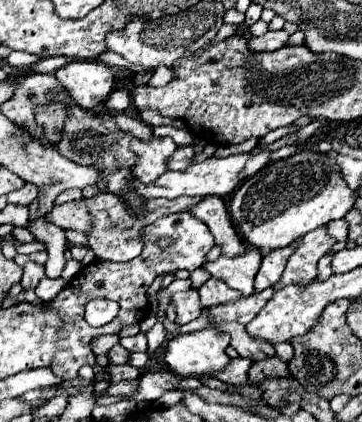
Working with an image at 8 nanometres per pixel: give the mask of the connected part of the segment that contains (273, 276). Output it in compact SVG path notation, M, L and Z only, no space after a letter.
M292 243L292 245L286 245L286 247L280 247L280 249L274 249L274 251L268 251L262 259L262 267L256 275L256 291L264 291L266 287L274 287L278 281L280 281L280 275L284 273L284 267L286 267L286 261L288 257L296 251L298 243Z

